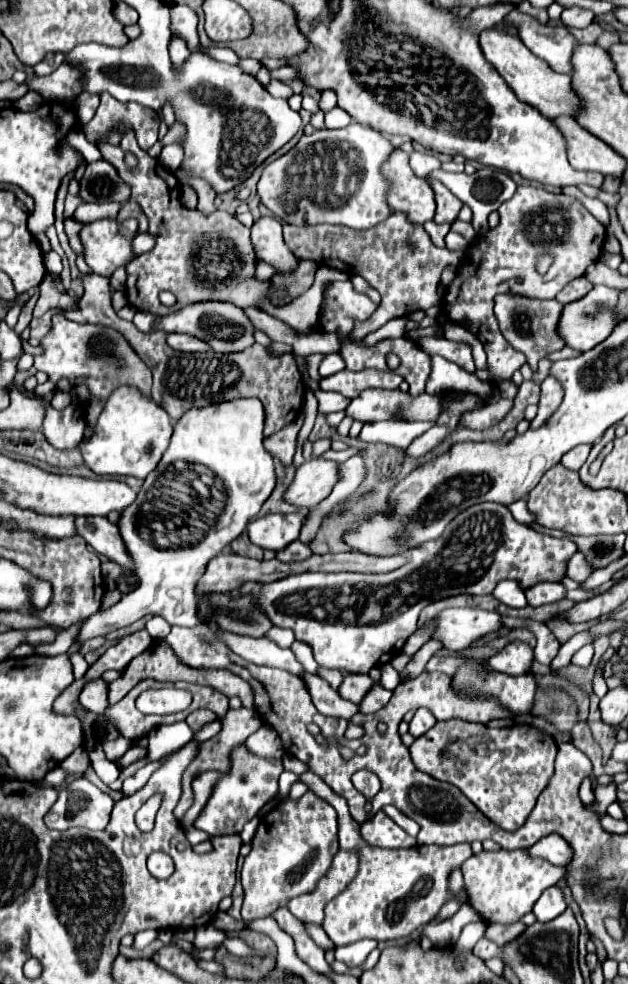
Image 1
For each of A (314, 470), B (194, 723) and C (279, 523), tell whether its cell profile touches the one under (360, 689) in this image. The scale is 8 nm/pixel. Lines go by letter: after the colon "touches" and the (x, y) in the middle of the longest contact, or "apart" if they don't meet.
A: apart
B: apart
C: apart

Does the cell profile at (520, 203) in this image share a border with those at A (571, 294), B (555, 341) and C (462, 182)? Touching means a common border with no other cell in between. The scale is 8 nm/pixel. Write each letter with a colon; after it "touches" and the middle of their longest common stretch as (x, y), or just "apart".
A: touches (569, 282)
B: touches (498, 322)
C: touches (507, 199)

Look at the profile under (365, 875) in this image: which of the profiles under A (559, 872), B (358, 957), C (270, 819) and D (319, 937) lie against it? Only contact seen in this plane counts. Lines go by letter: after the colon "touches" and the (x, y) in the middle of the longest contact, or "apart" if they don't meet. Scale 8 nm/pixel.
A: touches (465, 859)
B: touches (359, 939)
C: touches (335, 815)
D: touches (327, 935)

